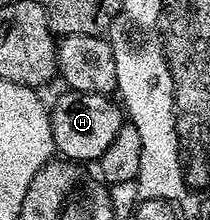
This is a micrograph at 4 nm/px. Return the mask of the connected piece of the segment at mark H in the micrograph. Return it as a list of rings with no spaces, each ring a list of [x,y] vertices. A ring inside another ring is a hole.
[[[66,90],[63,93],[49,109],[54,147],[65,159],[75,162],[83,162],[82,160],[96,162],[124,122],[123,109],[115,101],[114,105],[110,98],[95,92]]]

